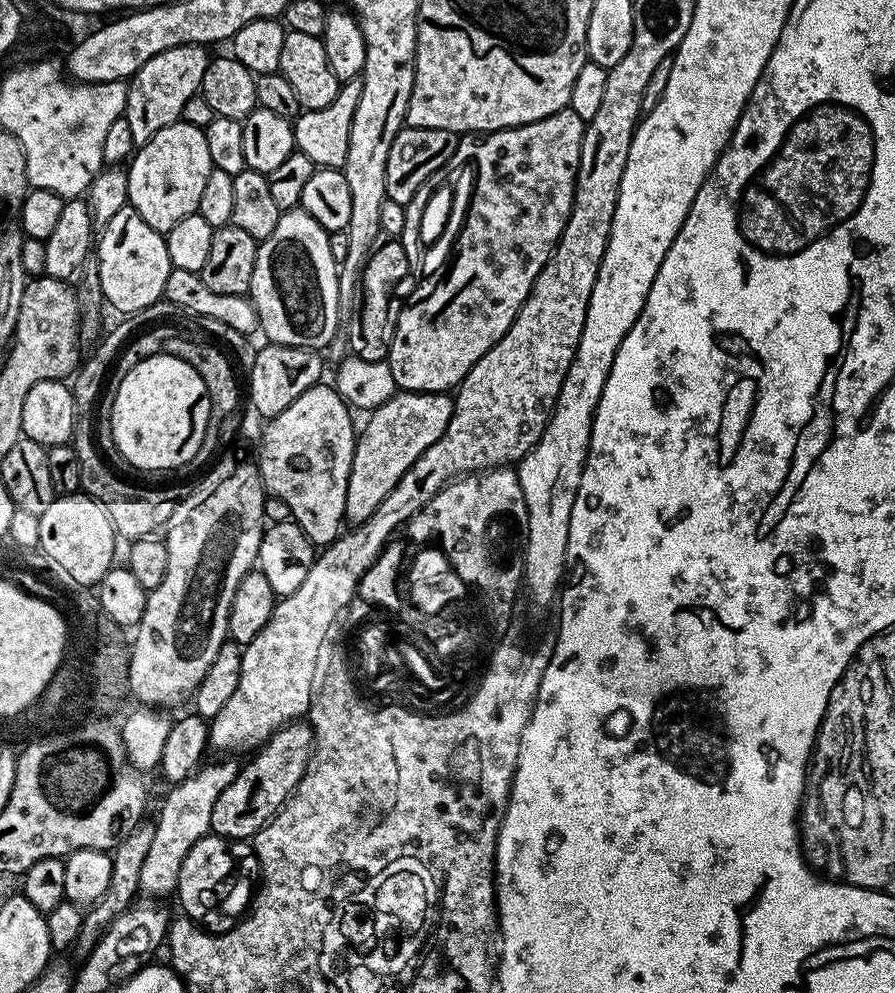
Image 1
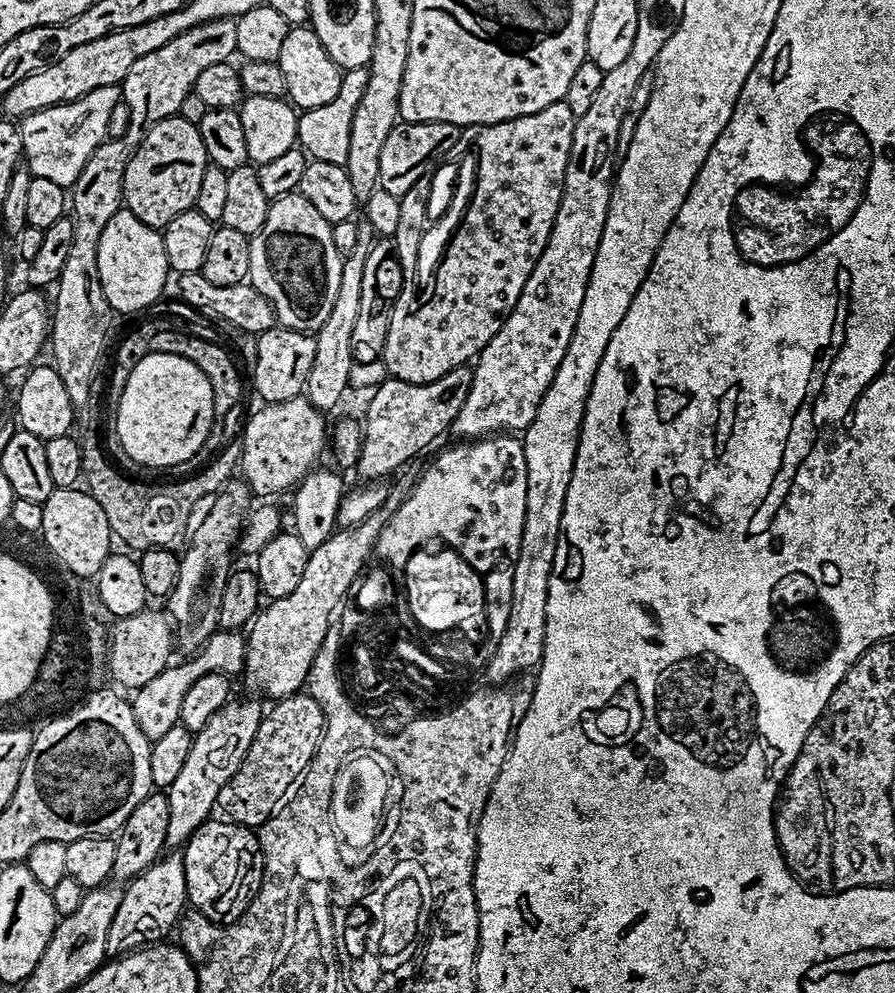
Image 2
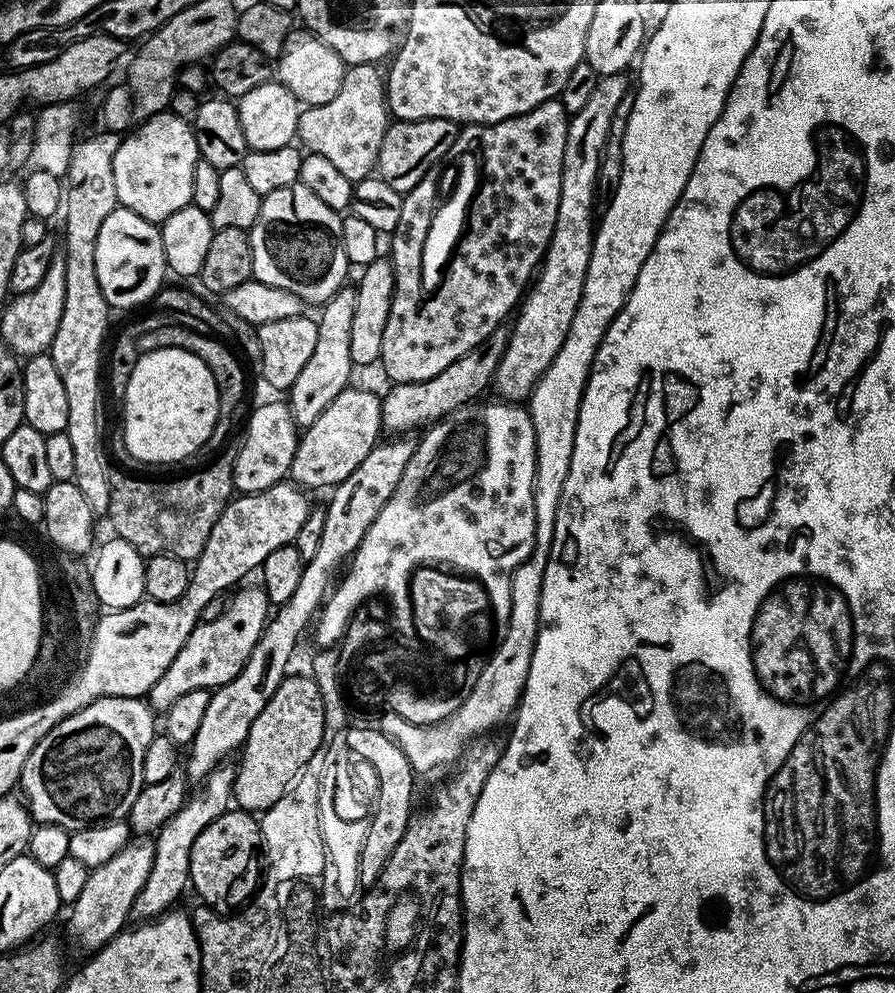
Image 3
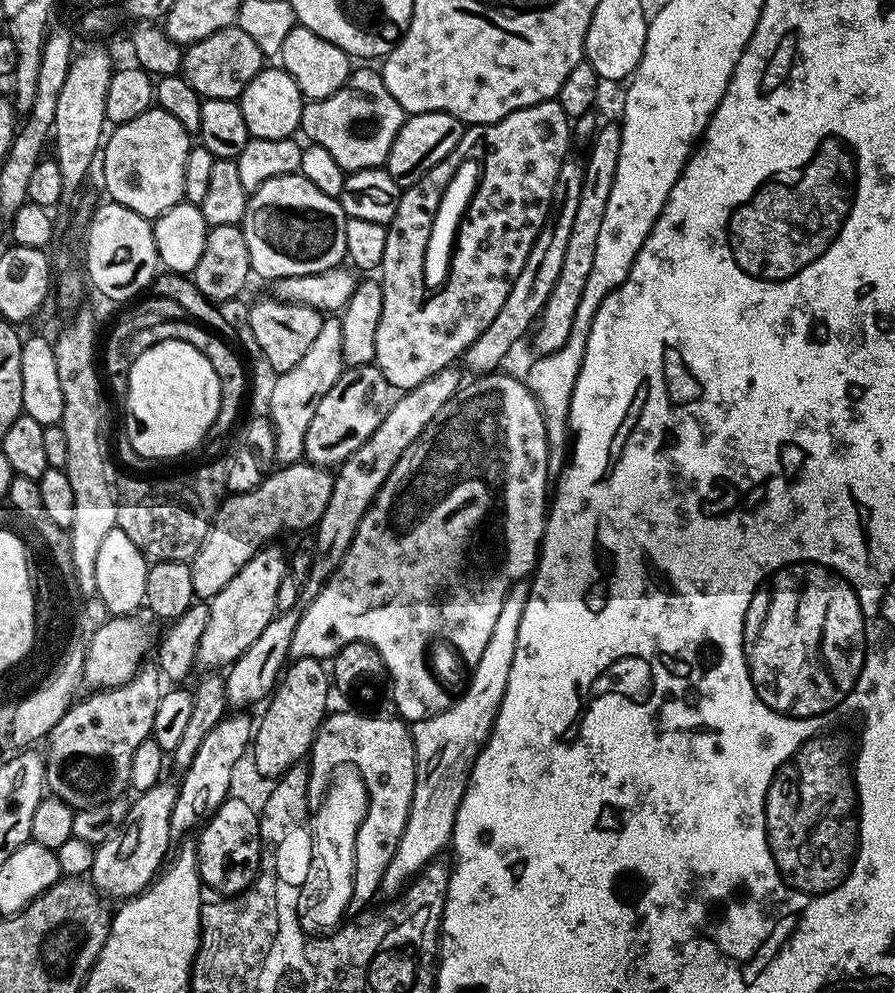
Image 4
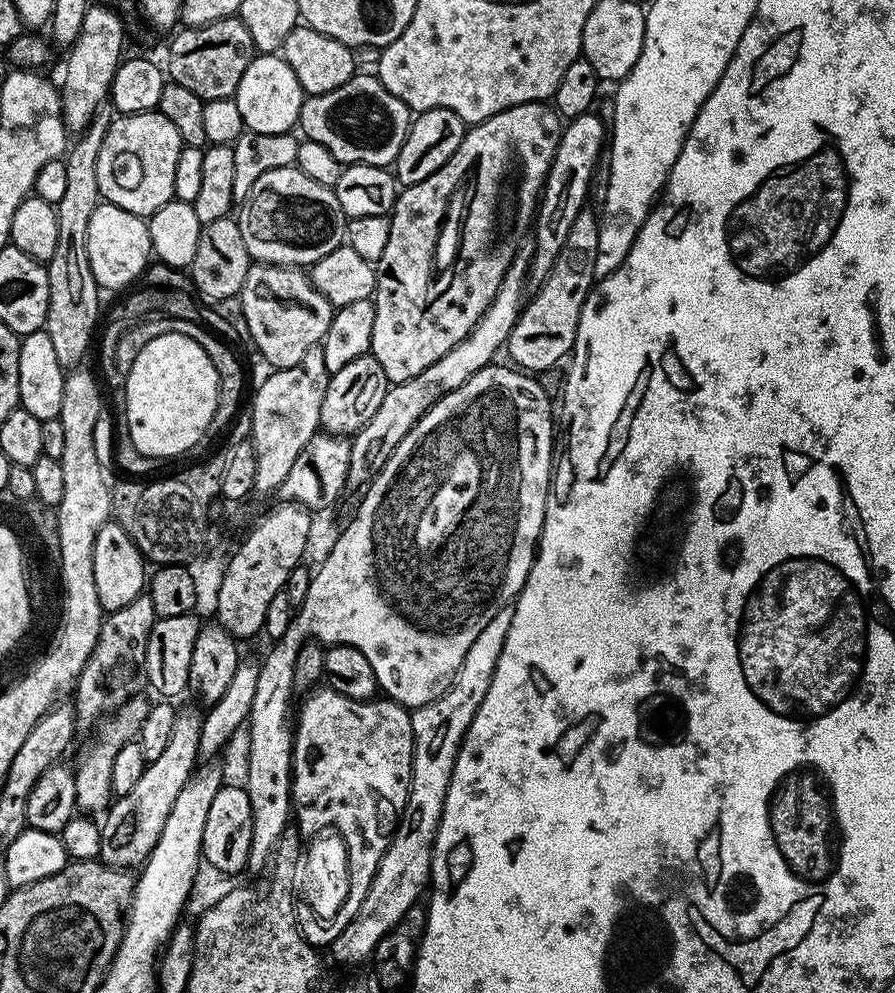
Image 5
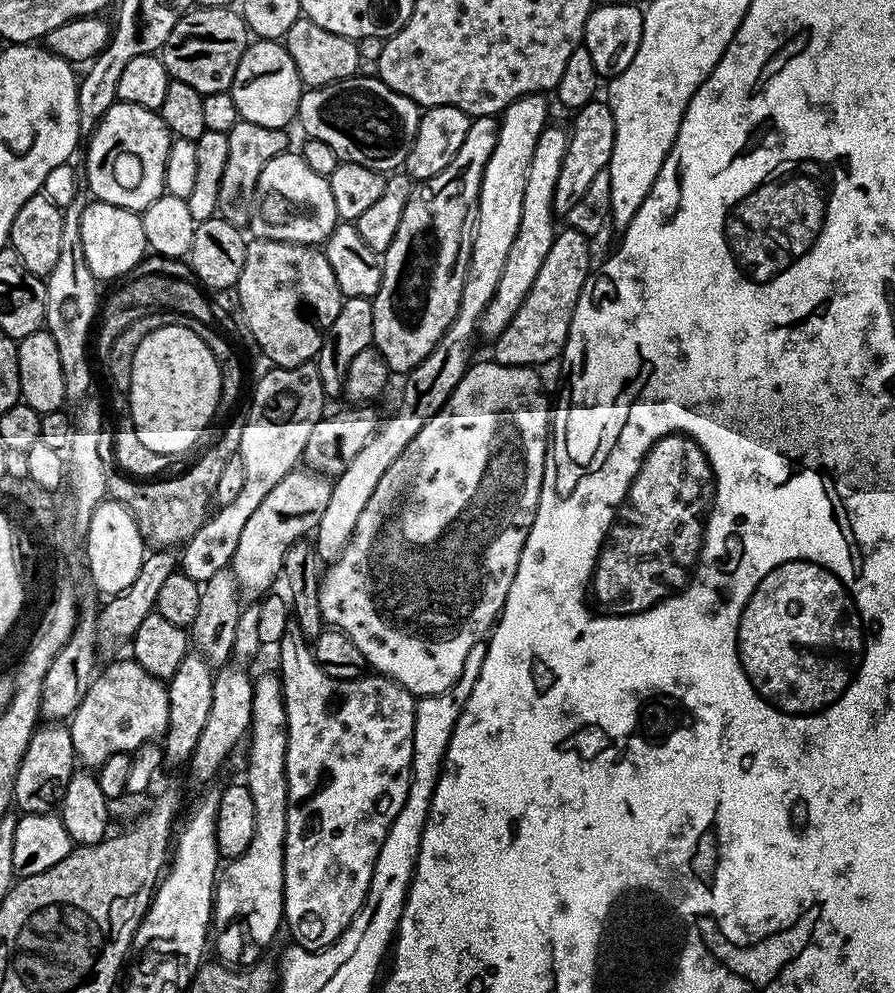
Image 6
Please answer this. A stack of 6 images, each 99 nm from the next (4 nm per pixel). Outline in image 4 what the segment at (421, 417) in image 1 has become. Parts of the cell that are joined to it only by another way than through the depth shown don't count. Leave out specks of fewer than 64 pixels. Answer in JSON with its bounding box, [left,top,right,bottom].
[462,158,584,377]

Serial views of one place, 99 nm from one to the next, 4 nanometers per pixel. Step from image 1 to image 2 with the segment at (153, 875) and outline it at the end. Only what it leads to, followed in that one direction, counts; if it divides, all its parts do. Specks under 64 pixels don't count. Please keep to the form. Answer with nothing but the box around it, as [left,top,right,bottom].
[166,698,262,846]

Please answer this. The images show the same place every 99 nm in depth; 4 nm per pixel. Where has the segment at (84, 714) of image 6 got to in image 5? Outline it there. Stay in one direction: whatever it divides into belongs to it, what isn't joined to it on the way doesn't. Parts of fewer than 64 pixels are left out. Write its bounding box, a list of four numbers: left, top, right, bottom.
[74,698,150,813]

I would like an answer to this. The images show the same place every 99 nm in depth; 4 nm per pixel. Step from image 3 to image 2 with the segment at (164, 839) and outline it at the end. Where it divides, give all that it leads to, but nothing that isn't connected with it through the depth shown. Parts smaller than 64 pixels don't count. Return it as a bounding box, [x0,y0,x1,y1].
[106,850,187,956]

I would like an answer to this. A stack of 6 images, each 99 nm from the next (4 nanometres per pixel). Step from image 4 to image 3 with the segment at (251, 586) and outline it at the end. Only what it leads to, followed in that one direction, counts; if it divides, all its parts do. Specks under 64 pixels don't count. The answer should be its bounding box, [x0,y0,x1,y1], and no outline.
[146,587,270,713]

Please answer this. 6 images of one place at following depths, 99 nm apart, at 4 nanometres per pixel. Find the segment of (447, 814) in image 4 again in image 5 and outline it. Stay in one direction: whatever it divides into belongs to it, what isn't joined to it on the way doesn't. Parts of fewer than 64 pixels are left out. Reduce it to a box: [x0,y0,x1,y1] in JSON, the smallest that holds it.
[330,607,511,965]

